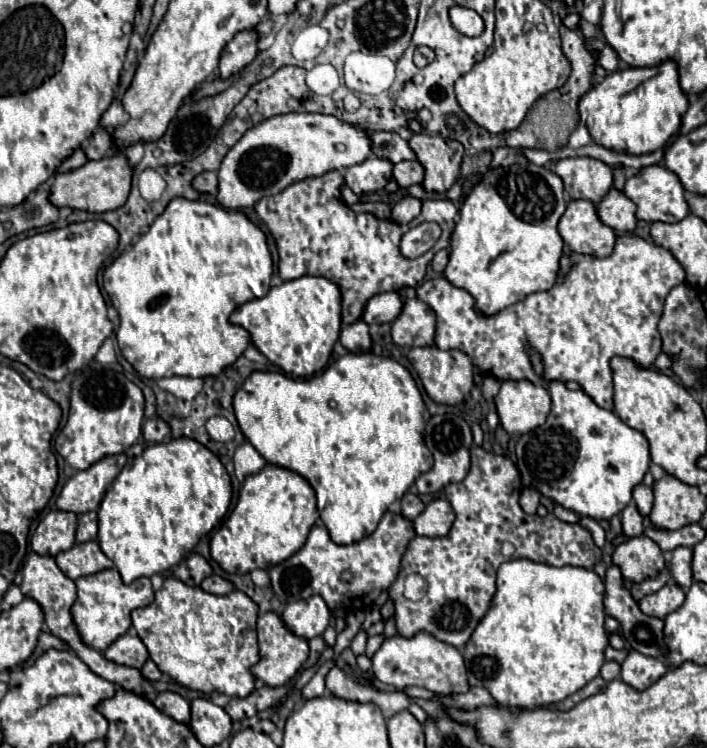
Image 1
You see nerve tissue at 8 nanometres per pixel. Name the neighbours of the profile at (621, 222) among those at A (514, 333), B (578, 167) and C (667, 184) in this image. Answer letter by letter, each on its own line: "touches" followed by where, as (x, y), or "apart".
A: touches (624, 232)
B: touches (604, 195)
C: touches (633, 202)

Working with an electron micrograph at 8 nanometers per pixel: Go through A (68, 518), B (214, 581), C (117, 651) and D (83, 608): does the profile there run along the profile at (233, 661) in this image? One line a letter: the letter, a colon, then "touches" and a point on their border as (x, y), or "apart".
A: apart
B: touches (215, 593)
C: touches (142, 642)
D: touches (139, 607)

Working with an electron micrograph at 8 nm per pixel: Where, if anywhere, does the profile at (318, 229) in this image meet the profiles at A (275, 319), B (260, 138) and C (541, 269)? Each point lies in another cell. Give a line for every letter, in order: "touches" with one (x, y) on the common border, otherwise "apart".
A: touches (326, 279)
B: touches (295, 181)
C: touches (454, 226)

